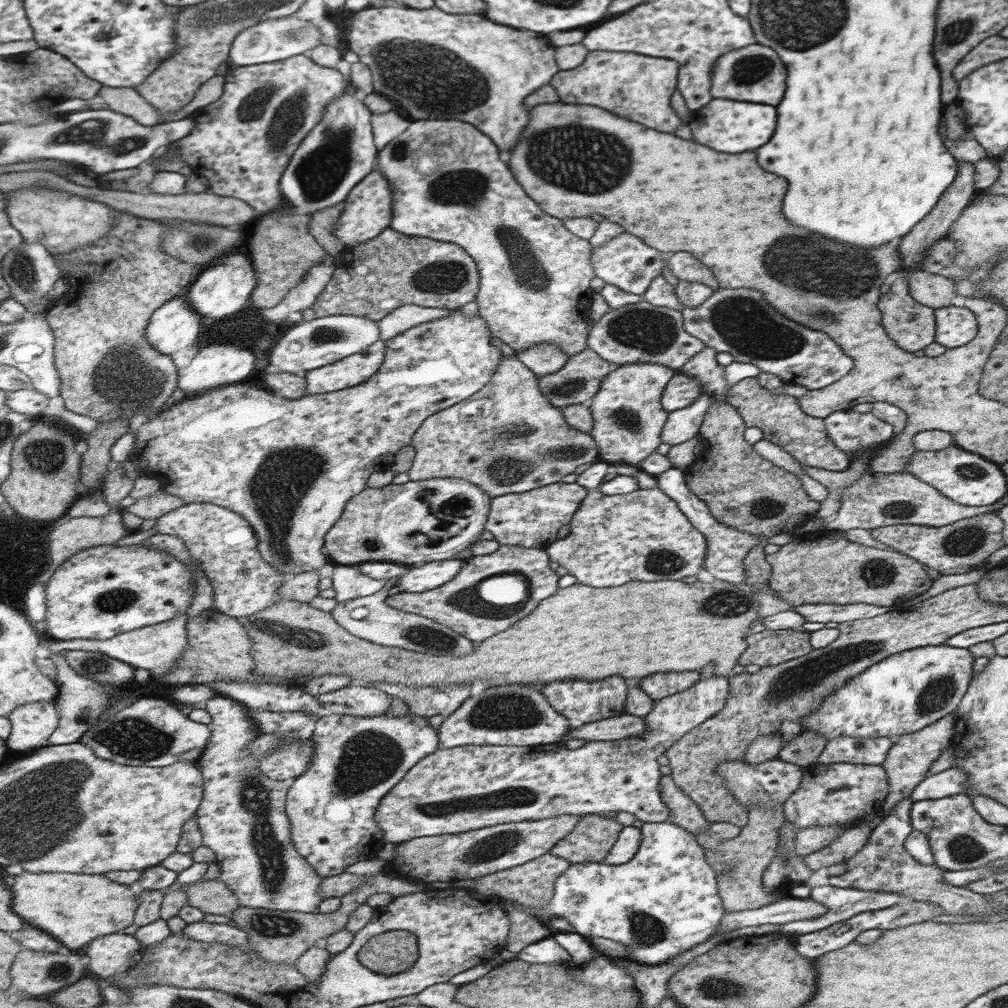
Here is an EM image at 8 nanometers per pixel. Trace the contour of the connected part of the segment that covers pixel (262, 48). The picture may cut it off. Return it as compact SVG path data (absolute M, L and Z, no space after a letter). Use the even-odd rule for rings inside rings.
M293 14L285 18L272 18L255 25L253 28L246 28L236 39L231 49L231 60L237 67L265 65L270 62L286 61L287 58L297 56L298 54L306 54L308 50L314 49L322 42L322 34L320 28L312 22L301 20Z

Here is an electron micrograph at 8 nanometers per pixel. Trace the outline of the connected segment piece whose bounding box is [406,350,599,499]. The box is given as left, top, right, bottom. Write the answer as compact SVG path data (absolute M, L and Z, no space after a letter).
M504 350L502 355L503 357L500 358L500 364L493 374L491 381L488 382L482 390L466 398L465 401L459 401L457 404L443 409L441 412L431 414L430 417L427 417L426 420L418 426L417 432L414 433L413 440L410 441L410 445L415 449L415 454L412 458L411 466L406 472L409 481L422 481L430 478L460 478L472 482L474 486L479 487L479 490L483 490L483 492L487 493L492 499L502 494L523 493L527 492L527 490L538 489L539 486L553 485L559 482L566 474L573 473L573 470L580 464L585 464L586 462L593 463L598 460L599 450L594 438L585 431L581 432L579 429L574 429L569 426L561 409L549 404L549 401L540 393L534 371L530 371L515 357L505 359L504 357L509 355L509 351Z

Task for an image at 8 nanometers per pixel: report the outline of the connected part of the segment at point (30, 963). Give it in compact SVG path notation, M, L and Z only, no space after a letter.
M22 949L11 968L13 989L25 997L39 996L59 992L82 980L85 976L85 964L81 956L63 956L61 953L39 952Z

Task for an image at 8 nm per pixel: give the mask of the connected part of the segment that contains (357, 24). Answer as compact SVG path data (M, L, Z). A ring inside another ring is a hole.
M399 5L395 8L391 6L385 6L385 8L368 6L351 14L351 20L348 21L347 25L347 36L346 47L355 52L358 56L358 61L366 64L371 71L374 94L383 95L389 100L395 100L413 118L413 121L459 120L467 122L467 124L477 127L484 135L491 138L494 145L501 152L510 152L510 148L516 145L519 136L521 136L523 127L529 124L529 108L525 106L525 98L529 97L531 93L537 92L543 85L549 84L552 81L551 76L557 72L555 60L553 60L553 48L549 46L545 36L533 34L533 32L527 32L527 30L513 30L509 26L499 26L495 22L485 20L483 14L447 14L446 11L439 10L436 7L418 10Z

